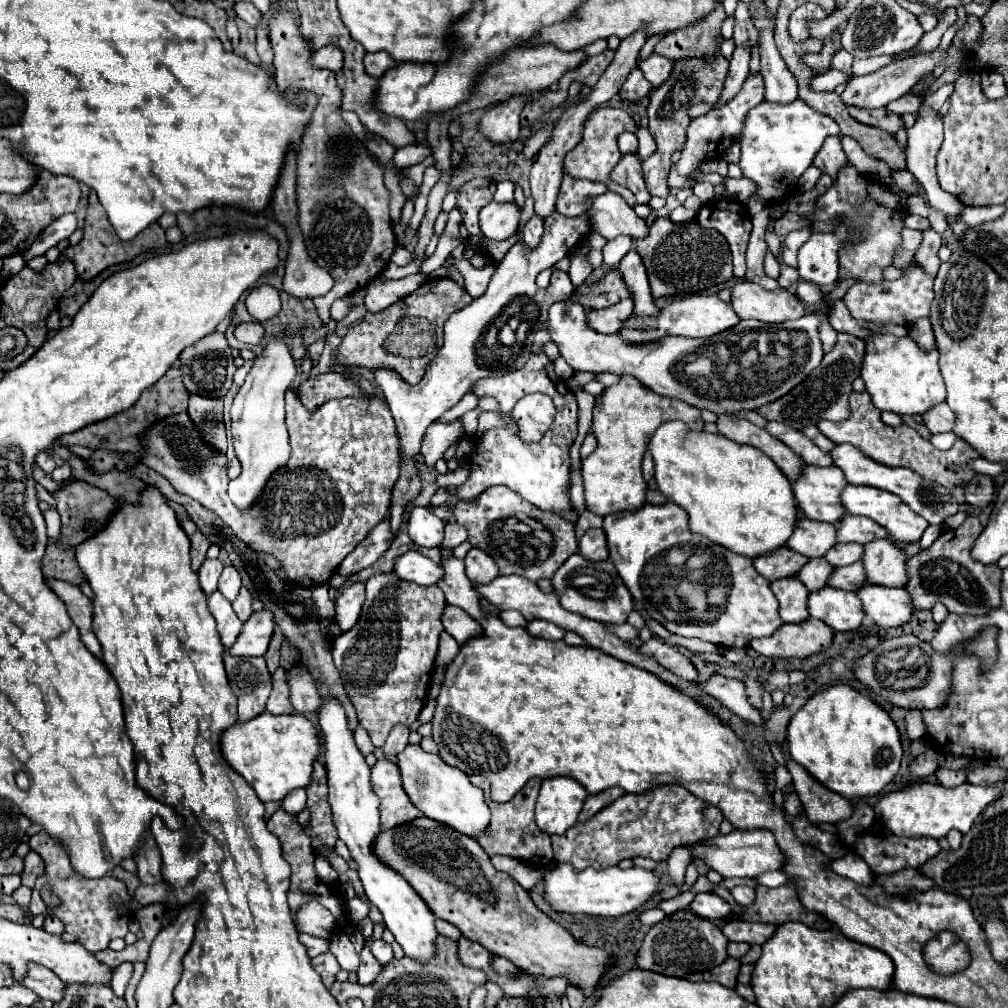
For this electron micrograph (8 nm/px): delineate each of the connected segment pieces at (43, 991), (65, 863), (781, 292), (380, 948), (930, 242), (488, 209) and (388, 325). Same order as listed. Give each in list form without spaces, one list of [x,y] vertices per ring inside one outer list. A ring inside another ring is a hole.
[[[36,962],[28,964],[26,976],[18,984],[30,988],[40,998],[46,998],[46,1000],[52,1000],[52,1002],[58,1002],[62,998],[64,984],[60,982],[60,978],[56,978],[56,974],[52,974],[52,970],[44,968]]]
[[[46,832],[34,834],[28,844],[46,862],[46,872],[36,880],[36,886],[32,890],[32,898],[40,898],[40,886],[44,886],[44,884],[50,884],[52,892],[60,898],[60,904],[54,908],[42,904],[42,912],[48,912],[48,914],[60,918],[64,922],[66,932],[74,934],[78,938],[76,942],[80,942],[88,952],[104,950],[104,948],[108,948],[110,940],[124,938],[128,934],[130,912],[124,910],[120,904],[114,904],[110,900],[110,896],[112,894],[134,896],[134,890],[140,884],[138,876],[126,872],[124,868],[114,868],[112,874],[116,874],[116,876],[102,876],[98,880],[88,880],[88,878],[84,878],[72,870],[66,850],[62,850],[62,846],[54,838],[50,838]]]
[[[738,280],[732,286],[730,304],[740,318],[756,318],[766,324],[780,324],[804,316],[802,302],[790,290],[778,288],[770,292],[748,280]]]
[[[374,940],[374,942],[370,944],[370,950],[372,950],[372,954],[376,956],[376,960],[382,962],[382,964],[388,964],[388,962],[392,960],[392,948],[390,948],[390,944],[386,944],[384,940]]]
[[[932,228],[930,230],[924,230],[924,240],[920,244],[920,250],[916,252],[916,262],[932,278],[936,278],[936,274],[938,274],[938,266],[940,266],[938,248],[940,246],[942,246],[940,234],[936,234]]]
[[[490,202],[480,210],[480,228],[492,240],[506,240],[520,228],[520,206],[516,202]]]
[[[428,278],[418,290],[388,306],[388,310],[382,310],[378,314],[366,314],[360,324],[350,326],[334,354],[334,368],[386,366],[396,370],[408,384],[418,384],[426,372],[428,362],[436,356],[436,350],[440,348],[444,322],[470,302],[472,296],[454,280]]]

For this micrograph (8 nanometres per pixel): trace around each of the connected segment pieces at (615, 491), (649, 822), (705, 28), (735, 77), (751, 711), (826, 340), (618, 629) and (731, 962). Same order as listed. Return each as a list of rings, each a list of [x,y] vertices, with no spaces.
[[[622,376],[616,386],[604,390],[604,396],[594,408],[592,432],[598,440],[598,448],[582,460],[584,496],[586,508],[598,516],[608,516],[614,512],[638,510],[646,500],[646,482],[642,480],[642,456],[646,452],[650,436],[666,420],[682,420],[692,430],[702,430],[704,422],[700,412],[686,402],[658,396],[656,392],[644,388],[636,378]]]
[[[656,786],[646,794],[624,794],[588,822],[574,824],[562,836],[552,836],[554,860],[566,862],[576,870],[584,870],[588,866],[598,870],[610,868],[624,858],[636,856],[660,862],[678,846],[718,834],[722,820],[720,810],[710,808],[682,786]]]
[[[718,4],[704,20],[698,20],[686,28],[666,34],[656,44],[654,52],[670,60],[680,60],[690,56],[712,56],[724,18],[726,18],[724,8],[722,4]]]
[[[736,46],[734,56],[730,60],[730,72],[728,72],[726,86],[724,86],[724,98],[720,98],[718,104],[728,102],[728,98],[732,98],[732,94],[736,94],[736,90],[740,90],[744,78],[748,76],[748,64],[750,64],[750,48]]]
[[[712,674],[710,680],[706,680],[702,684],[702,692],[714,696],[720,704],[724,704],[736,716],[740,716],[756,726],[764,726],[764,718],[758,716],[758,708],[748,702],[746,684],[742,680],[734,680],[734,678],[722,676],[722,674]]]
[[[826,321],[819,328],[819,336],[820,340],[822,340],[822,346],[824,346],[824,352],[830,352],[837,340],[837,332]]]
[[[605,623],[605,626],[612,631],[616,636],[625,641],[631,641],[638,637],[639,630],[635,629],[628,623],[622,625],[615,625],[611,623]]]
[[[726,958],[720,966],[716,966],[716,968],[710,972],[710,980],[718,982],[718,984],[722,984],[722,986],[734,988],[734,986],[736,986],[738,968],[740,968],[740,962],[738,962],[736,958]]]

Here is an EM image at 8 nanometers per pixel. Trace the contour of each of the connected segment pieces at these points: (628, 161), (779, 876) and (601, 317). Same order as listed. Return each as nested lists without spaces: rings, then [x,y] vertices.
[[[626,154],[622,156],[622,160],[614,166],[614,170],[610,172],[610,178],[620,184],[626,186],[628,190],[634,192],[636,200],[640,204],[646,204],[650,200],[650,194],[644,186],[644,176],[642,176],[642,168],[640,168],[640,158],[636,154]]]
[[[774,870],[774,872],[766,872],[766,874],[760,874],[760,878],[752,878],[756,884],[764,884],[764,886],[780,886],[780,884],[786,884],[788,882],[788,876],[780,870]]]
[[[630,298],[620,300],[618,304],[608,306],[608,308],[586,310],[588,326],[600,334],[616,334],[616,330],[620,330],[620,322],[624,322],[624,318],[628,318],[628,314],[632,314]]]

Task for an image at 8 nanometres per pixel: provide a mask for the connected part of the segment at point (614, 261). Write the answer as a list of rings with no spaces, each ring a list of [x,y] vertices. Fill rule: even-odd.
[[[620,236],[620,238],[614,238],[614,240],[610,240],[606,246],[604,246],[604,264],[608,264],[608,266],[618,266],[618,262],[624,258],[624,254],[628,252],[628,250],[632,250],[632,240],[630,238],[624,238],[624,236]]]

